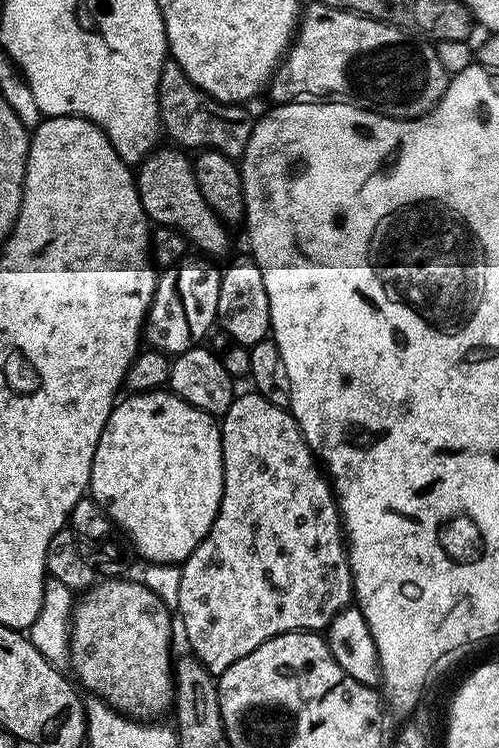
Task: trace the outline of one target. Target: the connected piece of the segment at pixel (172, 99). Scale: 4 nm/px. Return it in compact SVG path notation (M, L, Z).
M165 63L160 75L160 122L163 131L177 140L173 140L177 145L185 149L215 150L233 158L243 157L254 123L254 116L248 110L238 104L223 104L221 100L215 100L190 82L182 66Z

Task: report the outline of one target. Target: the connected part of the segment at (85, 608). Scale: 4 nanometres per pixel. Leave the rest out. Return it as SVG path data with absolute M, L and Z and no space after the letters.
M101 579L75 601L70 664L97 697L134 718L160 718L173 707L173 613L143 582Z

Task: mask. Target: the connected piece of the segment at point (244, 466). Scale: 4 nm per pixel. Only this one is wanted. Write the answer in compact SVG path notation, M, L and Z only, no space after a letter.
M255 390L237 395L230 410L226 410L219 421L220 441L222 442L222 466L224 467L224 493L218 514L206 534L206 538L188 555L180 568L182 586L178 586L178 620L184 623L184 632L188 635L188 644L195 657L201 661L213 674L219 674L238 662L238 658L246 658L262 642L287 632L310 632L327 629L332 619L342 609L353 603L352 567L348 561L348 550L344 526L340 519L338 497L330 483L329 477L322 471L317 457L309 448L298 422L292 417L288 408L274 406Z

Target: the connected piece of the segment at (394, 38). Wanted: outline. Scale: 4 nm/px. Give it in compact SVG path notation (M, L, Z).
M316 2L303 9L299 29L288 49L286 59L276 69L270 93L276 104L290 104L297 100L313 98L339 98L344 102L359 104L370 112L394 116L398 120L416 120L432 111L440 103L450 74L438 62L435 43L424 38L407 40L405 29L358 12L344 12Z

